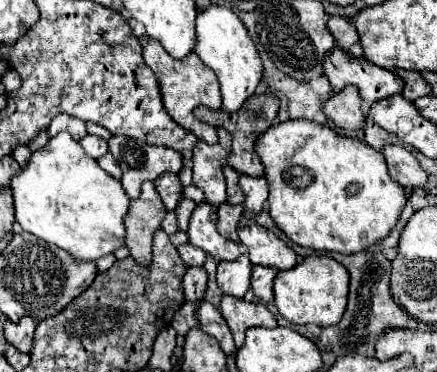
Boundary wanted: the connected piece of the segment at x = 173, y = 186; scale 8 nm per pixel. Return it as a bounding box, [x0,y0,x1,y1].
[155,173,183,211]

